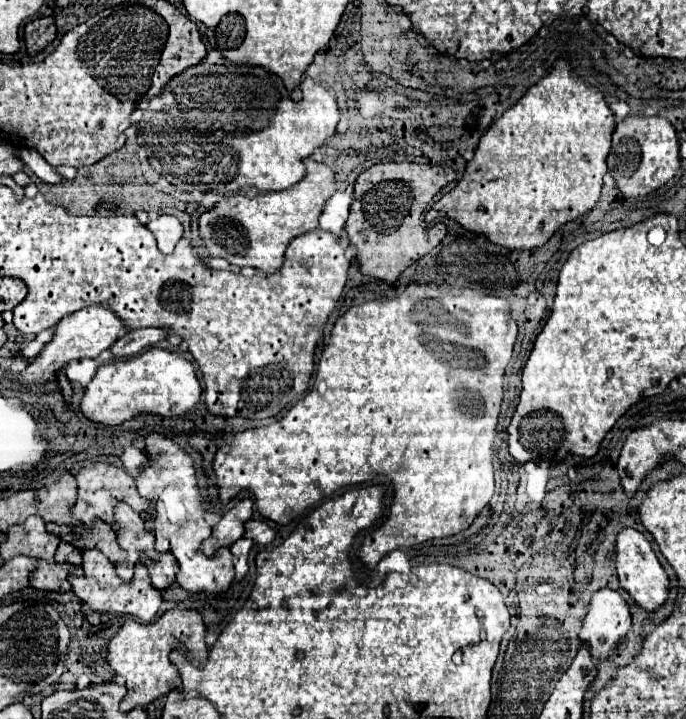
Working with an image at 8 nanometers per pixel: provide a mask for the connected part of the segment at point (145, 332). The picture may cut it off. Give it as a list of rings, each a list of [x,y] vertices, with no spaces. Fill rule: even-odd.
[[[149,327],[149,329],[133,329],[127,331],[123,337],[119,337],[115,341],[115,345],[111,347],[115,357],[129,357],[129,355],[137,355],[139,351],[143,351],[145,347],[155,345],[157,341],[167,337],[167,327]]]

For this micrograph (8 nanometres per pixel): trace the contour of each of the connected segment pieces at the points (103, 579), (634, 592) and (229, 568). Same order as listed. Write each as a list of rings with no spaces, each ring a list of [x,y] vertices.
[[[89,549],[83,551],[83,577],[69,577],[69,583],[75,591],[75,595],[89,603],[95,611],[105,613],[105,611],[113,611],[113,613],[129,613],[135,619],[139,619],[141,623],[151,623],[161,607],[161,591],[157,591],[149,579],[147,567],[143,563],[139,563],[135,567],[135,575],[129,583],[125,583],[123,579],[119,579],[119,575],[115,573],[113,563],[109,563],[109,559],[105,559],[105,555],[101,555],[101,551],[97,549]]]
[[[631,527],[621,529],[621,533],[617,535],[615,553],[617,553],[619,583],[633,597],[633,601],[637,601],[637,605],[641,605],[647,611],[655,611],[659,605],[663,605],[667,601],[669,577],[663,571],[661,563],[657,561],[657,555],[651,549],[651,543],[643,537],[643,533],[639,533],[637,529],[631,529]]]
[[[221,547],[213,557],[207,557],[201,551],[185,553],[177,559],[177,583],[191,593],[223,593],[231,585],[233,571],[233,555],[229,547]]]

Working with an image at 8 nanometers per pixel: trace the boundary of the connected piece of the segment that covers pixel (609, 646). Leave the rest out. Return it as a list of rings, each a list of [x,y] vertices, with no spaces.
[[[601,589],[595,591],[587,615],[581,623],[579,639],[591,651],[593,657],[605,659],[617,647],[617,643],[627,635],[631,627],[629,605],[619,591]]]

